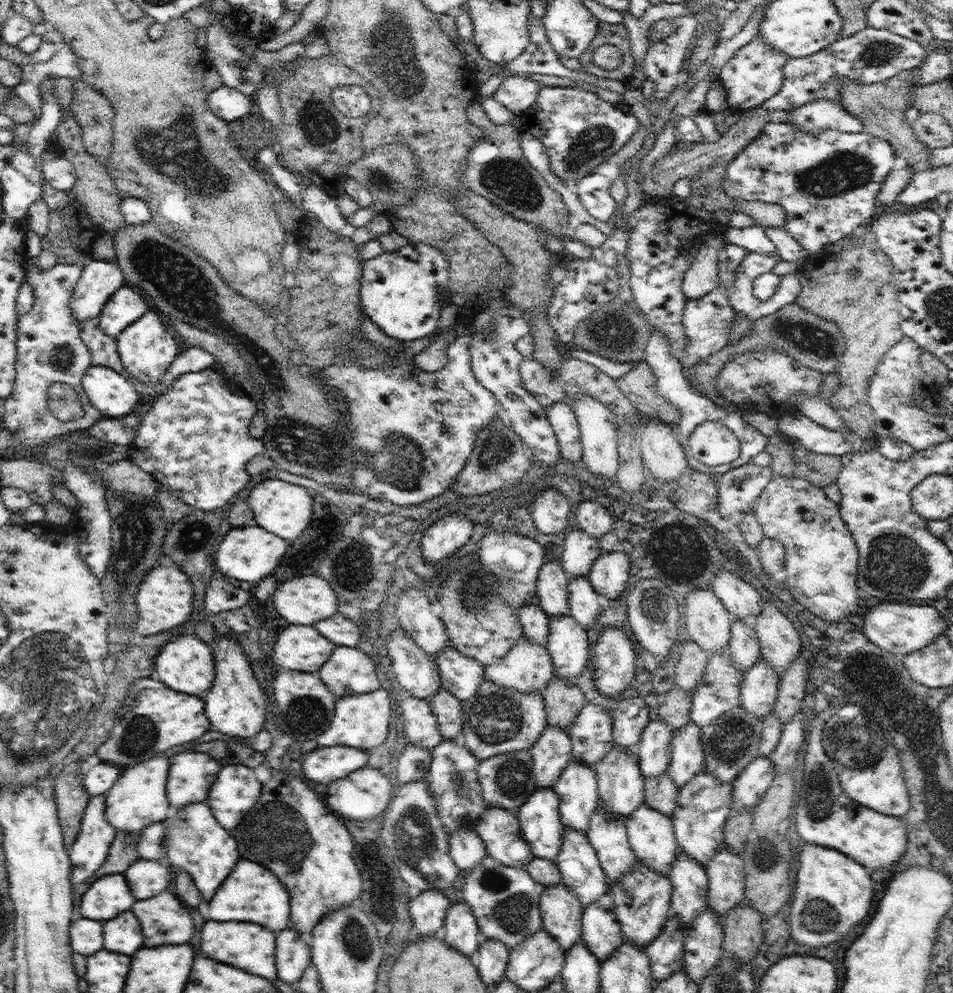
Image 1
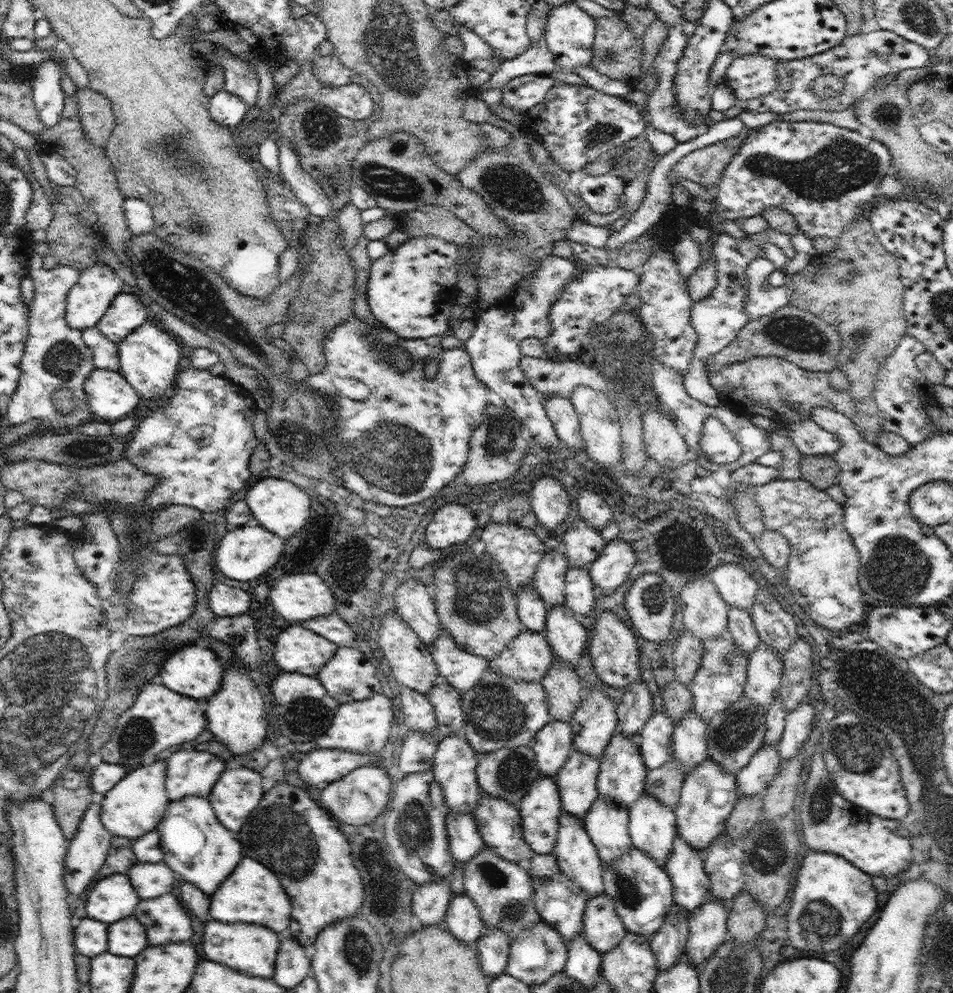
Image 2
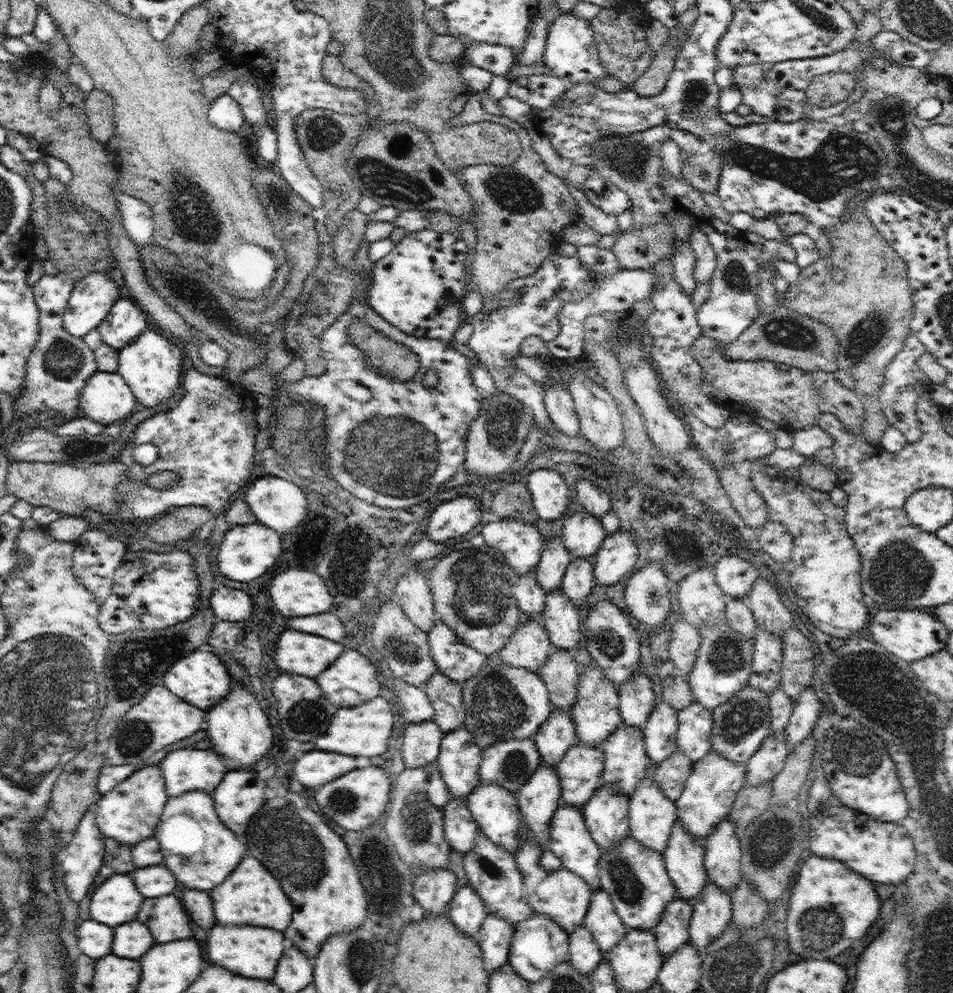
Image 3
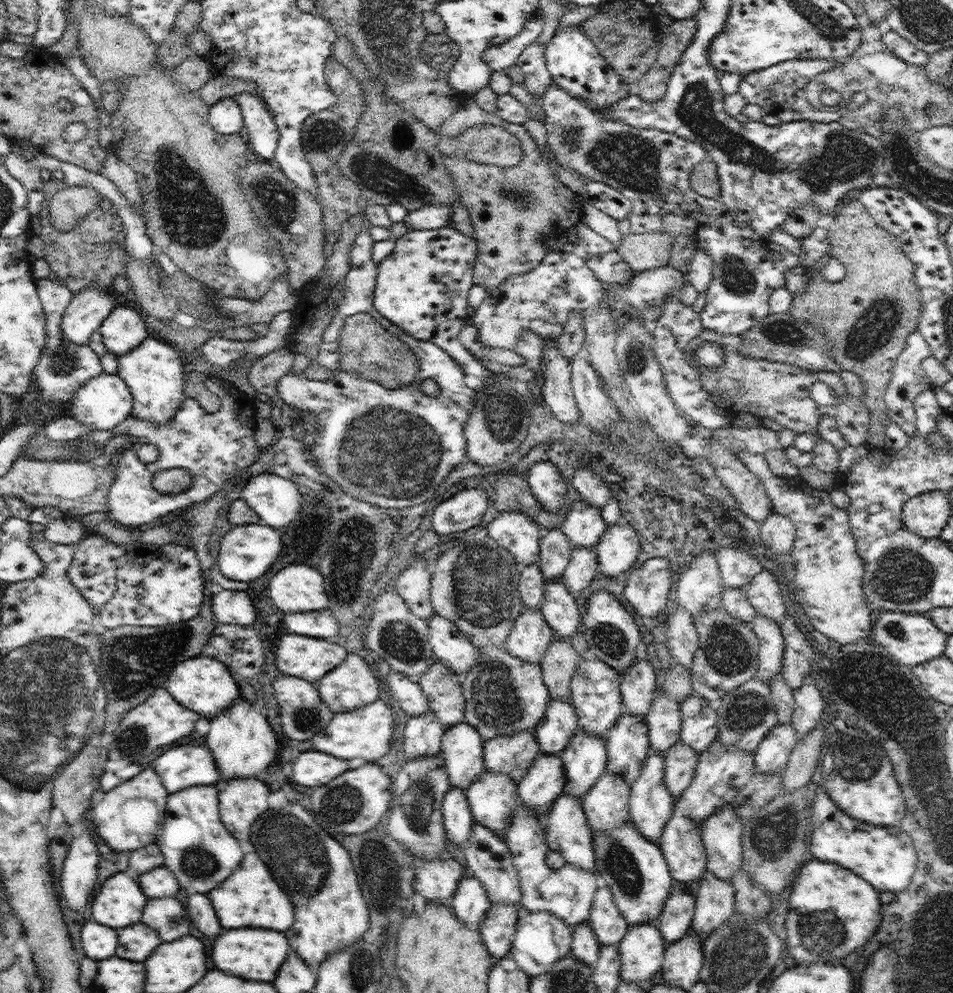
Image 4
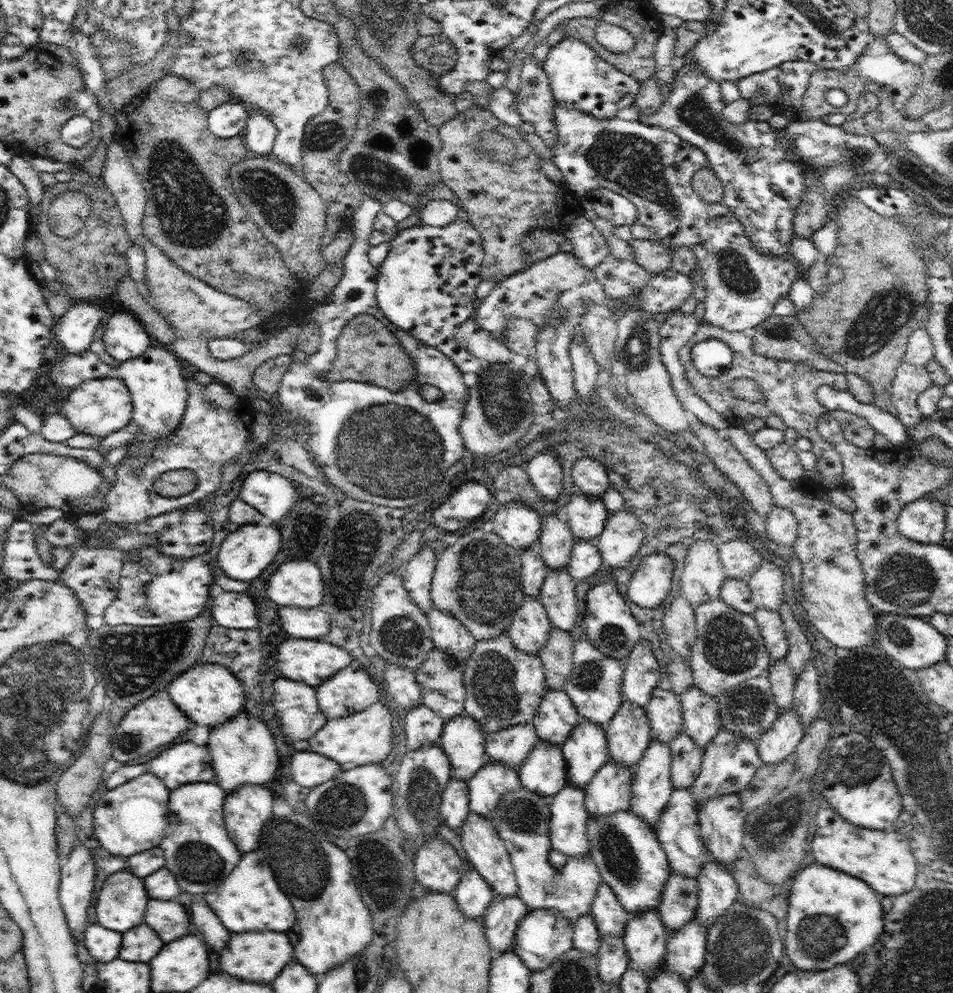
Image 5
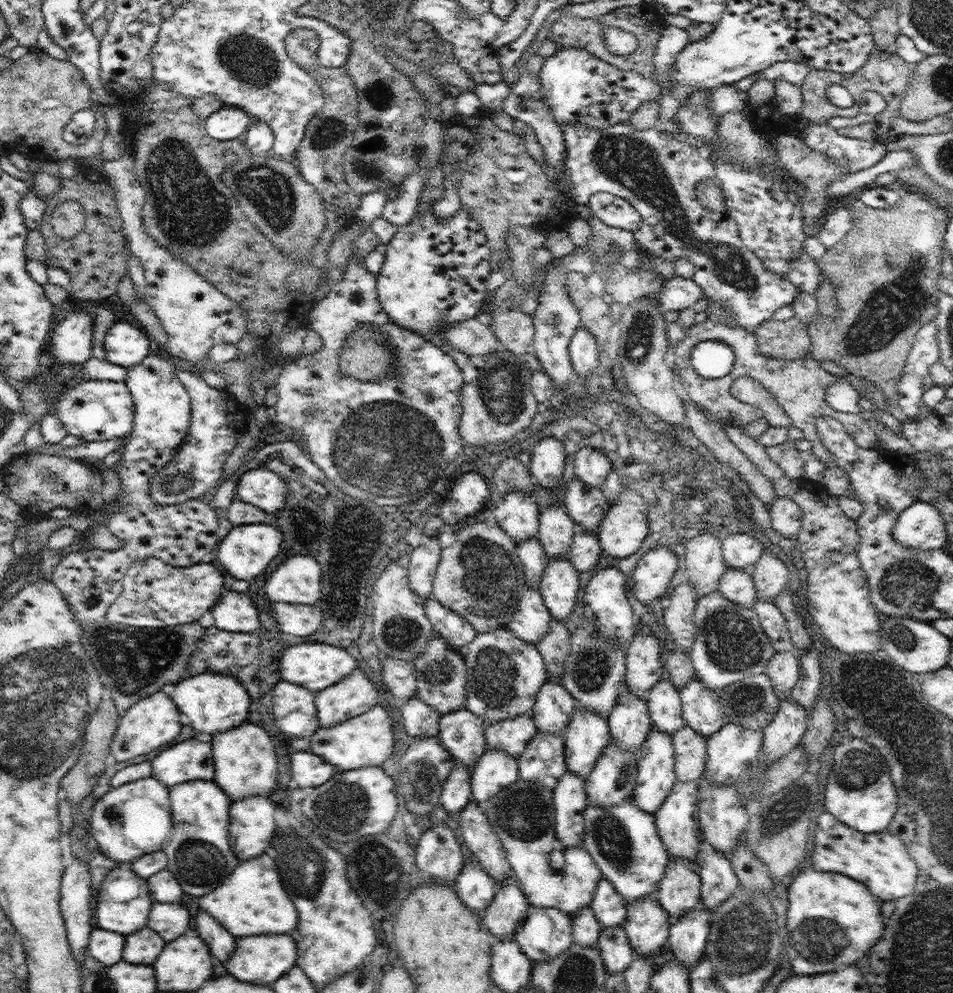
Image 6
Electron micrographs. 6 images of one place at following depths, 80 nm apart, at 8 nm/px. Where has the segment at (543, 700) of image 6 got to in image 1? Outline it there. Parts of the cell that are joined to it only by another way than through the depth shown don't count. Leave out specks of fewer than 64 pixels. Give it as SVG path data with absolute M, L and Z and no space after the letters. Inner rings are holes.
M550 724L531 748L533 772L538 787L552 788L564 768L571 760L572 740L568 729L561 729Z

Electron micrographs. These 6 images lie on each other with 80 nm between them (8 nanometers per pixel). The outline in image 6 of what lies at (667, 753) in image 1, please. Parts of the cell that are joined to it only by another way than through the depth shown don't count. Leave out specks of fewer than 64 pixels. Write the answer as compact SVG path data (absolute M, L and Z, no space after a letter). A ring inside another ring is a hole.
M665 677L649 690L646 701L654 729L673 735L680 727L684 726L680 691L672 683L665 681Z

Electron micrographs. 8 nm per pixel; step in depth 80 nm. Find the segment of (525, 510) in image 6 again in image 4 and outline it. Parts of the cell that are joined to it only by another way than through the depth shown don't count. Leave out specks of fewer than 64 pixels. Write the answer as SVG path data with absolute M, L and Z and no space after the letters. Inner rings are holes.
M501 512L486 529L488 537L512 553L522 568L538 558L542 529L525 512Z

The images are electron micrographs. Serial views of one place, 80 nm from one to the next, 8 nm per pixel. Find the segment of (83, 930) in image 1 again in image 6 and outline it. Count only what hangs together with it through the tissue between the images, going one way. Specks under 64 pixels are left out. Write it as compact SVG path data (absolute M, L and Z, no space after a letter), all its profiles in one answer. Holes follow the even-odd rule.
M97 926L90 934L87 950L92 958L108 967L123 960L124 942L124 935Z

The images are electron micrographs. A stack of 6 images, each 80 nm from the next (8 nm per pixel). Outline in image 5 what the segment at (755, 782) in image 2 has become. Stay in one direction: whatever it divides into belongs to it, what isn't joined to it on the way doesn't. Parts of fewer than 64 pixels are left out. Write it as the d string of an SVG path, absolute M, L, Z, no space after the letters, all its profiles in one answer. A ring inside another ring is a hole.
M792 706L779 714L772 726L759 736L758 752L764 765L775 765L794 754L805 733L799 718L798 711Z

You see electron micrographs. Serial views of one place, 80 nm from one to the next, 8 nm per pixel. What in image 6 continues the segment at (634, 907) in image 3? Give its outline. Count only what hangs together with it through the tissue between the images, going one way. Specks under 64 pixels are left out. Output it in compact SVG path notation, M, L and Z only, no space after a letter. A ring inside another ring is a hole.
M633 798L603 807L590 803L584 811L584 847L601 870L604 879L608 879L614 888L628 903L656 894L659 882L664 878L670 854L664 846L655 823L655 815L644 812Z

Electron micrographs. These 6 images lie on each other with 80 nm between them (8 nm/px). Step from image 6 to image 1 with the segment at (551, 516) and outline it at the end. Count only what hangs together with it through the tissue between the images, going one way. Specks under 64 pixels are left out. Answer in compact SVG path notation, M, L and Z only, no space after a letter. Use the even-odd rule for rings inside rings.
M560 559L546 561L542 565L537 578L538 602L550 619L558 615L568 615L568 581L569 576Z

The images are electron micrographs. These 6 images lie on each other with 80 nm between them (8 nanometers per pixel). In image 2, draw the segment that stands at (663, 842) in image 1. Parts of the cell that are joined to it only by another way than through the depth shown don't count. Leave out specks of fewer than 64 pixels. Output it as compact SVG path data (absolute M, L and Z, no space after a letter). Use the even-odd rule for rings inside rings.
M644 790L629 808L628 832L631 844L664 868L677 835L674 808Z

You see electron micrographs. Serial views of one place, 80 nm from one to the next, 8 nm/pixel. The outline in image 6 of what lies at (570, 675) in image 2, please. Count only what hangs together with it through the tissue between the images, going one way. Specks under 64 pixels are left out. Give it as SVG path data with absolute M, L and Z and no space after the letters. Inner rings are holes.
M552 617L548 632L535 644L551 679L560 679L565 673L566 657L571 650L570 637L571 633L564 623Z

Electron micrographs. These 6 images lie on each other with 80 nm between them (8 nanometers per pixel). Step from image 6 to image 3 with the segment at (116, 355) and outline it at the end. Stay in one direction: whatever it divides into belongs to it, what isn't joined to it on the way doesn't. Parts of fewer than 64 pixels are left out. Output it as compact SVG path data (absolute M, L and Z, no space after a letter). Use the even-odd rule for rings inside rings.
M124 293L97 329L102 340L119 351L147 329L146 316L145 310Z

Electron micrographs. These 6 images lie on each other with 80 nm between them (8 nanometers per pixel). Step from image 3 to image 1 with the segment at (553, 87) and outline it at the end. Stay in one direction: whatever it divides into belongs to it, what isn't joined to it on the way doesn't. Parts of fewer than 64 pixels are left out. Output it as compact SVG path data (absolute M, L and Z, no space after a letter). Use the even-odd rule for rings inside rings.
M512 75L501 82L492 97L513 114L521 114L536 100L542 87L538 81L532 80L530 77Z

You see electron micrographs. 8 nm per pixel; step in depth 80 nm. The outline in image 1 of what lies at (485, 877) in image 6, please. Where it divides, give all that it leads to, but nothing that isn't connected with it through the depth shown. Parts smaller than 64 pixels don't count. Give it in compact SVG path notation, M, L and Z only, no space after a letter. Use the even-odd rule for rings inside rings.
M464 900L448 907L441 937L448 946L471 957L475 957L478 948L485 942L478 921Z

